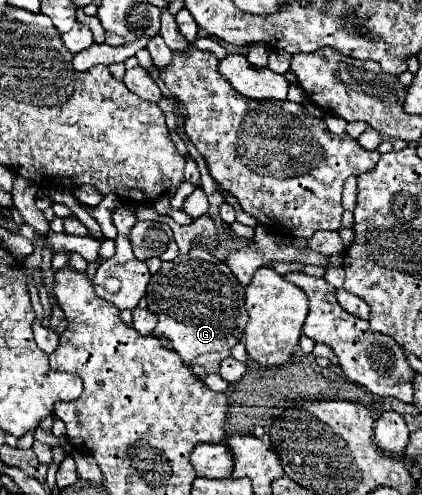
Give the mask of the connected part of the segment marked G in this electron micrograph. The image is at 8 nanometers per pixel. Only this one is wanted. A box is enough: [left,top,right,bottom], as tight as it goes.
[147,245,247,379]

